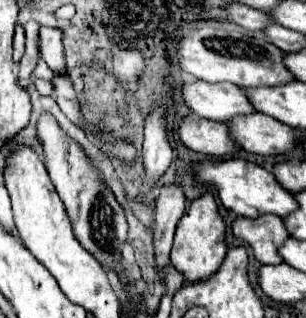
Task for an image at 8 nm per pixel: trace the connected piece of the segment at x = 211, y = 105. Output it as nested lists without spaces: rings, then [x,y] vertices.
[[[188,82],[184,84],[184,100],[194,114],[226,124],[232,116],[256,112],[252,102],[248,102],[246,90],[228,82]]]

